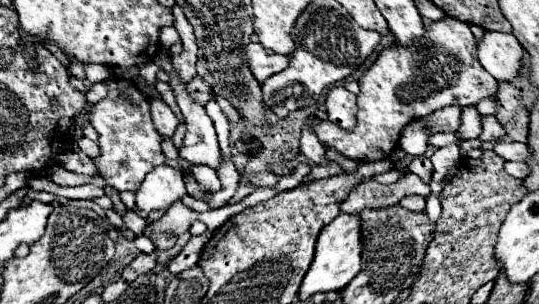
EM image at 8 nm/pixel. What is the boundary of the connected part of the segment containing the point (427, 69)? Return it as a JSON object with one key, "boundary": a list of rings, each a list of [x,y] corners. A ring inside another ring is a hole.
{"boundary":[[[445,16],[425,26],[425,34],[409,46],[393,44],[385,48],[375,64],[361,76],[361,92],[357,96],[357,126],[353,132],[337,130],[329,120],[313,124],[319,140],[341,154],[375,162],[393,154],[403,128],[419,116],[427,116],[445,106],[475,106],[479,100],[497,92],[497,80],[477,60],[477,40],[469,26],[461,20]]]}

